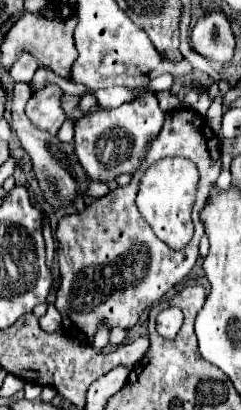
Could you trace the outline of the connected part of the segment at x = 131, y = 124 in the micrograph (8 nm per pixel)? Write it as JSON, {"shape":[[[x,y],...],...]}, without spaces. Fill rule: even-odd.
{"shape":[[[152,91],[140,93],[134,101],[128,101],[118,109],[88,113],[74,125],[74,153],[78,157],[78,163],[94,181],[108,183],[122,173],[132,175],[146,157],[150,143],[160,135],[164,115],[166,113],[160,109],[158,99],[154,99]]]}

